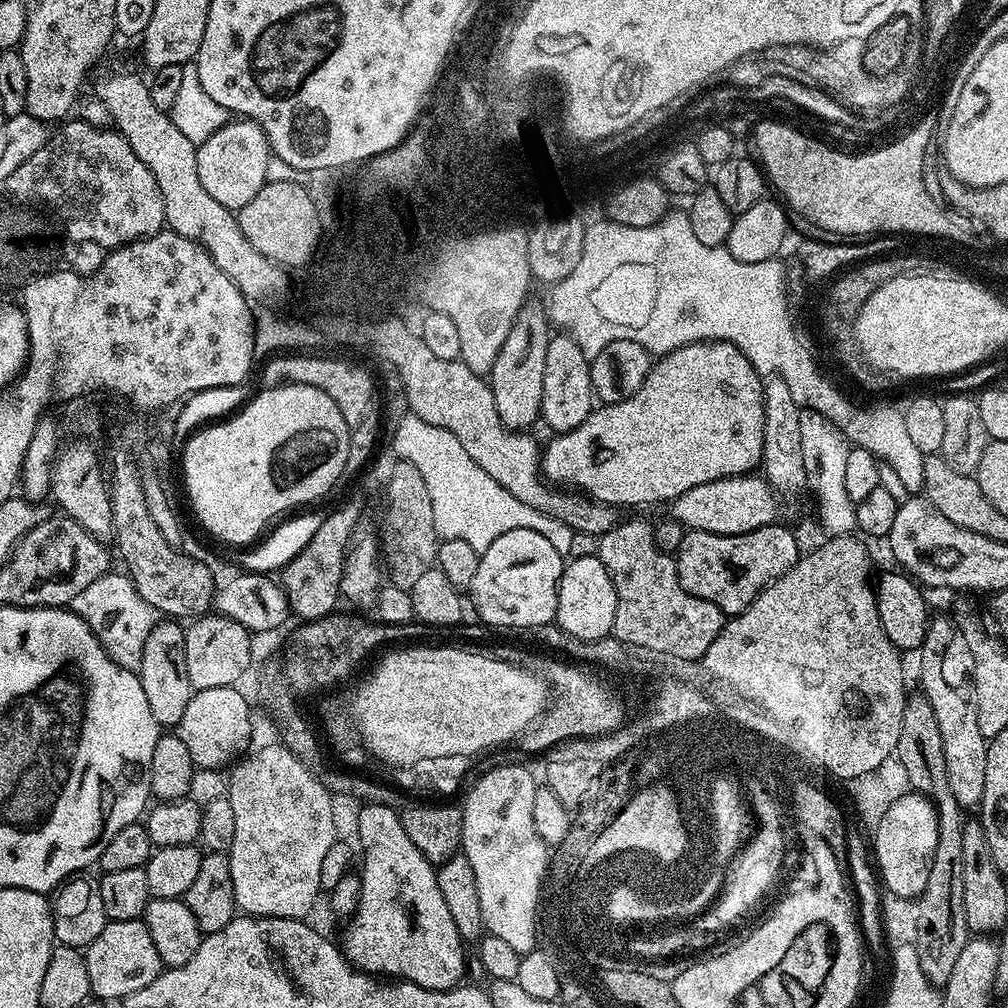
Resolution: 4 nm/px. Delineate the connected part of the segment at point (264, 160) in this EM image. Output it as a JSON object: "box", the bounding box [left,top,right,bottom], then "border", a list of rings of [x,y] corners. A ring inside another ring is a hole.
{"box":[196,126,274,210],"border":[[[225,126],[210,138],[206,138],[206,142],[202,142],[197,147],[196,157],[198,158],[198,178],[202,181],[206,194],[210,194],[210,198],[222,202],[222,206],[239,210],[242,206],[246,206],[246,202],[251,202],[254,194],[258,194],[258,190],[262,190],[262,186],[268,183],[268,162],[273,159],[274,153],[268,147],[268,140],[259,128],[255,126],[232,127]]]}

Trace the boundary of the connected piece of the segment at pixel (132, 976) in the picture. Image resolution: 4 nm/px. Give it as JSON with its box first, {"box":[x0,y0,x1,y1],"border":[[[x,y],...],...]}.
{"box":[84,919,162,1000],"border":[[[143,919],[109,920],[102,934],[86,949],[84,961],[86,970],[90,970],[91,995],[100,1000],[112,1000],[115,996],[131,998],[142,986],[150,986],[162,971],[158,950],[154,950],[154,941]]]}

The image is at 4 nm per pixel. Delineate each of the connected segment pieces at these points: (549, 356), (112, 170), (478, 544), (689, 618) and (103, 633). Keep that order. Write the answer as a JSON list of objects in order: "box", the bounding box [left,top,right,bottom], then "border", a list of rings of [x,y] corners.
[{"box":[540,335,594,434],"border":[[[556,335],[549,339],[546,346],[546,374],[542,377],[542,406],[540,407],[540,420],[552,434],[569,432],[582,426],[582,422],[586,422],[586,418],[594,410],[589,357],[584,355],[572,336]]]},{"box":[34,118,165,250],"border":[[[79,118],[72,119],[61,123],[57,127],[61,128],[49,135],[46,146],[34,155],[42,164],[56,170],[66,190],[86,192],[100,186],[100,241],[95,247],[100,250],[121,248],[123,244],[161,231],[165,227],[162,190],[158,190],[158,182],[154,182],[154,174],[146,170],[146,162],[130,150],[130,142],[126,142],[122,133],[111,127],[92,126]]]},{"box":[390,414,578,554],"border":[[[409,414],[391,433],[390,440],[397,452],[395,455],[401,460],[409,460],[422,474],[430,492],[434,526],[440,540],[461,540],[482,553],[488,549],[490,542],[494,542],[494,538],[502,538],[502,534],[510,534],[510,530],[534,530],[549,540],[550,546],[561,554],[573,551],[571,548],[578,539],[573,528],[558,518],[526,506],[526,502],[518,502],[510,490],[502,490],[494,478],[483,475],[473,465],[470,454],[464,452],[462,442],[458,442],[450,430],[430,426],[430,422],[422,422],[422,418]]]},{"box":[598,519,724,661],"border":[[[621,519],[610,531],[599,537],[598,544],[600,561],[602,566],[606,566],[616,591],[616,613],[612,627],[616,638],[622,642],[634,643],[635,646],[646,646],[651,650],[676,654],[684,661],[689,659],[688,648],[694,647],[695,644],[707,646],[714,642],[714,638],[718,638],[718,634],[724,629],[724,611],[714,606],[714,602],[706,602],[706,598],[698,598],[680,585],[675,559],[669,553],[656,548],[651,523],[647,524],[644,520]]]},{"box":[70,570,158,673],"border":[[[110,570],[102,578],[90,582],[90,586],[72,600],[70,608],[87,622],[119,668],[139,673],[142,650],[146,646],[146,638],[150,638],[152,628],[158,623],[158,613],[142,598],[131,577],[120,572]]]}]

